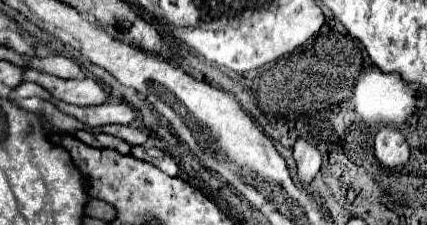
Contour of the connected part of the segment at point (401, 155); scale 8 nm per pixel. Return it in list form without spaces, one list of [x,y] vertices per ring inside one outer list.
[[[384,127],[378,131],[374,139],[374,155],[380,161],[380,165],[392,169],[406,165],[410,157],[410,149],[400,131],[396,131],[394,127]]]

